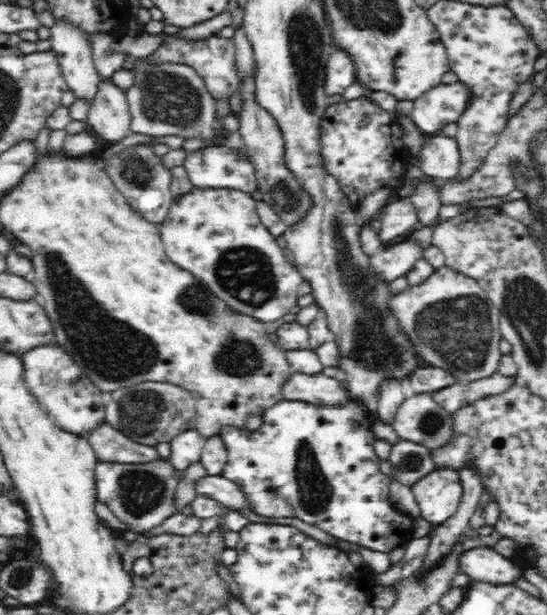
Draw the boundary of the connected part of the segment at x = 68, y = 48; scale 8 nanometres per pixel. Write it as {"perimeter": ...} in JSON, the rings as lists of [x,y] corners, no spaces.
{"perimeter":[[[56,22],[52,27],[49,27],[49,40],[52,48],[56,51],[68,90],[73,93],[75,100],[84,102],[87,107],[93,106],[93,102],[99,94],[99,86],[104,79],[95,69],[91,55],[91,44],[84,40],[84,36],[78,30],[70,30],[62,22]]]}

